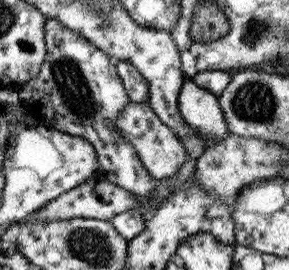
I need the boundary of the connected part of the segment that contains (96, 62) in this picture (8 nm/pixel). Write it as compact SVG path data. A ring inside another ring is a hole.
M45 18L44 46L46 55L39 72L17 89L20 105L36 120L36 124L52 127L62 134L81 136L88 141L96 151L98 174L108 183L118 185L136 197L134 201L138 206L135 210L141 215L146 213L147 219L156 209L154 202L148 202L152 199L156 180L148 175L132 145L114 127L118 112L130 103L115 72L115 61L54 18ZM42 118L48 119L46 123L42 124Z

